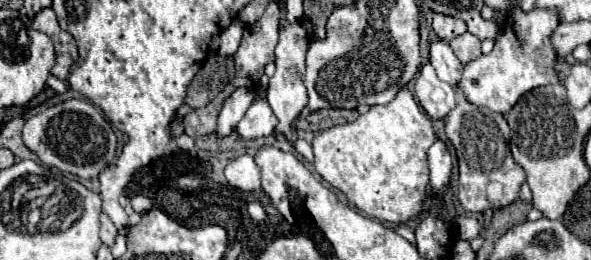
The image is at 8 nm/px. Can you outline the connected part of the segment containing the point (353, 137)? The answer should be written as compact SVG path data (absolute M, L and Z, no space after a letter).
M404 86L392 102L372 106L354 122L322 130L312 142L314 168L366 216L404 224L424 208L430 182L426 150L434 140L436 134L428 114Z

